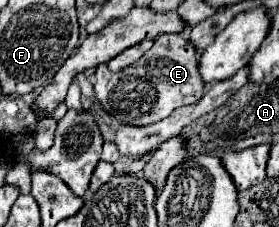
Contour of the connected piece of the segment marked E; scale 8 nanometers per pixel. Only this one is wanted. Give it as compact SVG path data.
M163 34L135 64L111 72L105 64L95 70L95 96L103 108L121 124L147 126L167 118L175 108L195 104L203 96L203 78L199 74L199 50L187 34Z

